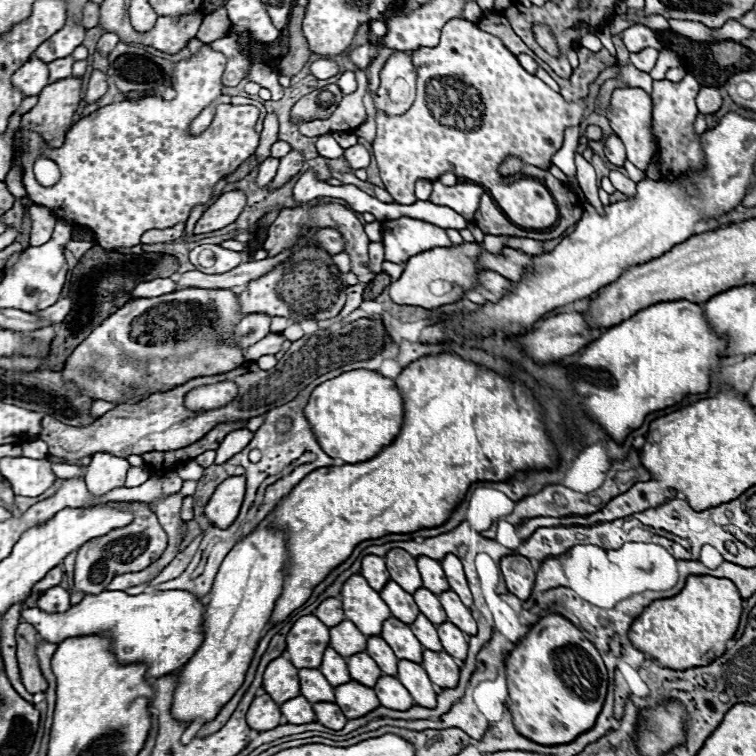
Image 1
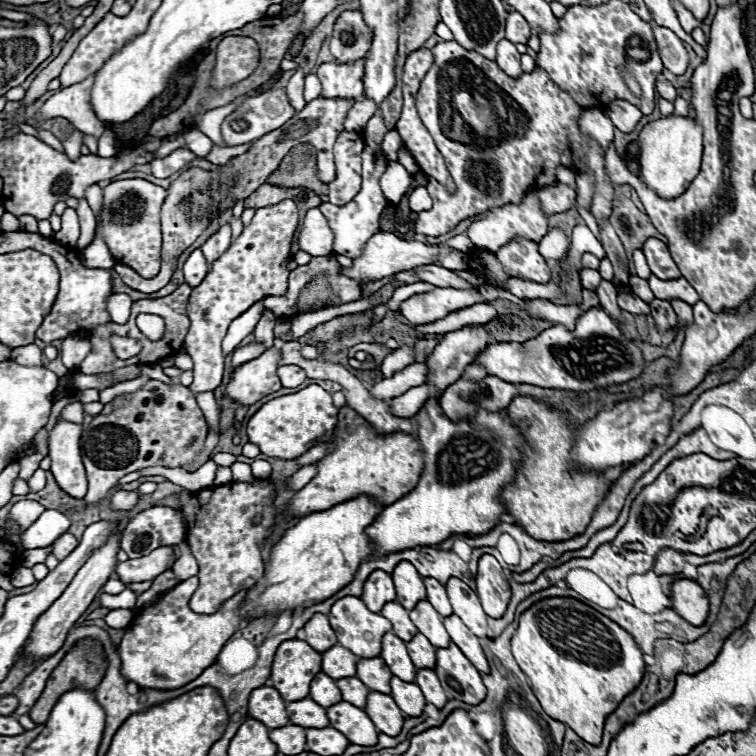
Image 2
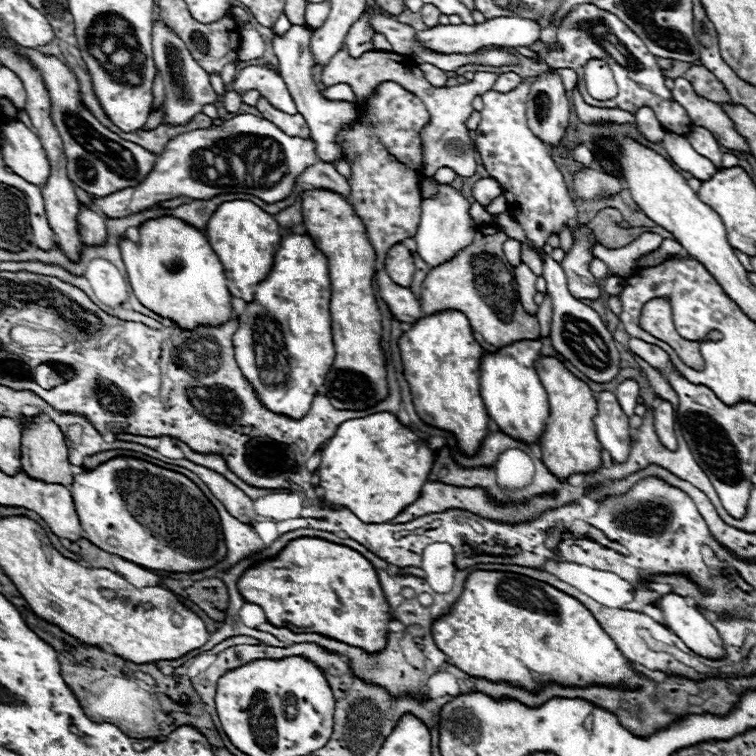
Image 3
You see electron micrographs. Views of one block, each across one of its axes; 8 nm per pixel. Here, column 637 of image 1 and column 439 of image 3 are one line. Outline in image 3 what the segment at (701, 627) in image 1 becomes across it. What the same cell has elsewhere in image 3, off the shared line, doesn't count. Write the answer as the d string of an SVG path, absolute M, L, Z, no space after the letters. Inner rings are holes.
M472 572L460 604L436 620L432 636L448 656L448 664L470 676L506 682L528 692L538 692L546 684L640 686L632 664L582 602L546 582L514 572Z

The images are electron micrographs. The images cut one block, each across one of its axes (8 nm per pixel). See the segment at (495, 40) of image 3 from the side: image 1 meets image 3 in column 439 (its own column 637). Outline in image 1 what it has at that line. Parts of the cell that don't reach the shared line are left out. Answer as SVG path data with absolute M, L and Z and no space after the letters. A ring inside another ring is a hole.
M640 24L626 28L626 30L622 32L622 40L624 40L624 46L626 46L630 52L640 52L642 48L648 48L648 46L662 50L662 44L658 42L656 32L652 32L652 30L646 28L646 26L640 26Z

